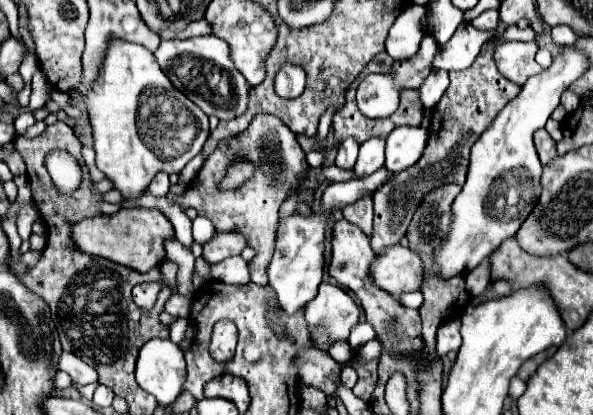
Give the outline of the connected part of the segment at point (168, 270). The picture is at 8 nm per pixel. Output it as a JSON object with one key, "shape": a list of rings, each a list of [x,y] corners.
{"shape":[[[166,260],[164,264],[160,266],[160,272],[162,274],[162,279],[168,287],[175,288],[176,287],[176,276],[177,276],[178,266],[174,264],[174,262],[170,262],[170,260]]]}

